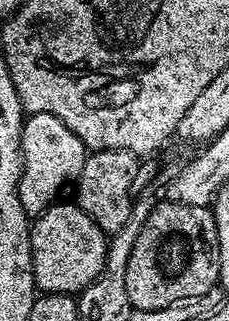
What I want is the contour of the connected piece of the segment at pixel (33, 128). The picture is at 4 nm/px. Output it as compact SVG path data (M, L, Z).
M35 113L22 122L21 180L17 182L17 192L26 215L39 216L62 198L61 190L79 177L86 154L83 141L79 141L59 117L51 113Z

